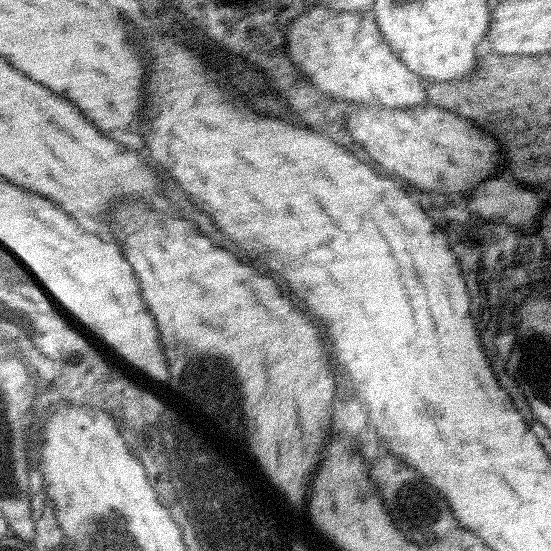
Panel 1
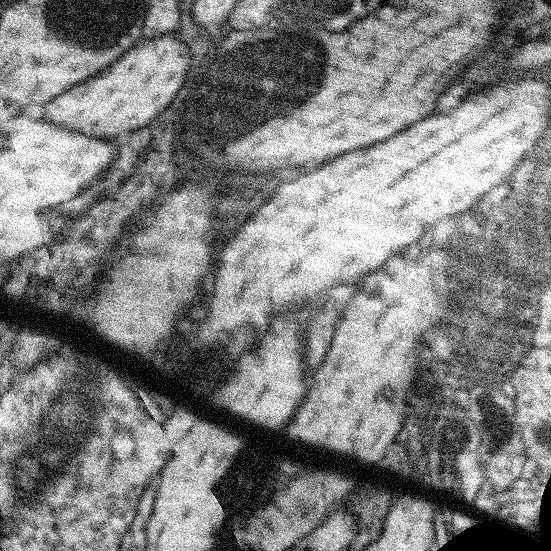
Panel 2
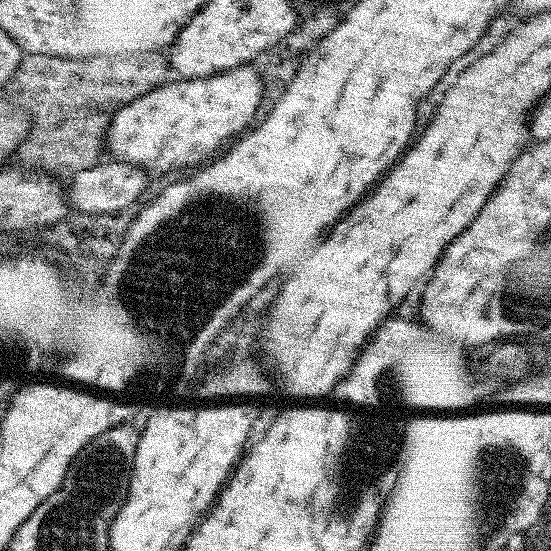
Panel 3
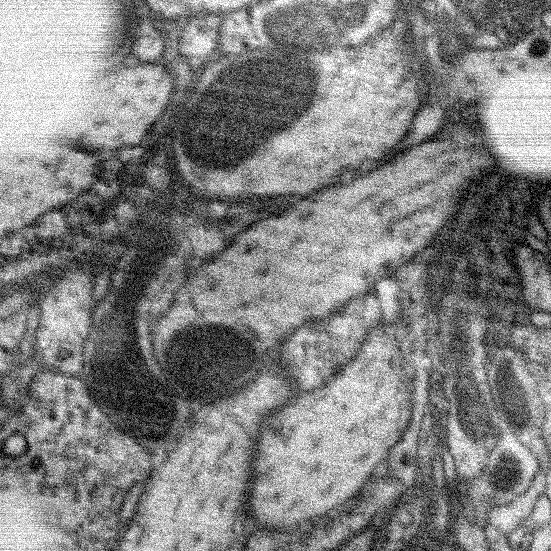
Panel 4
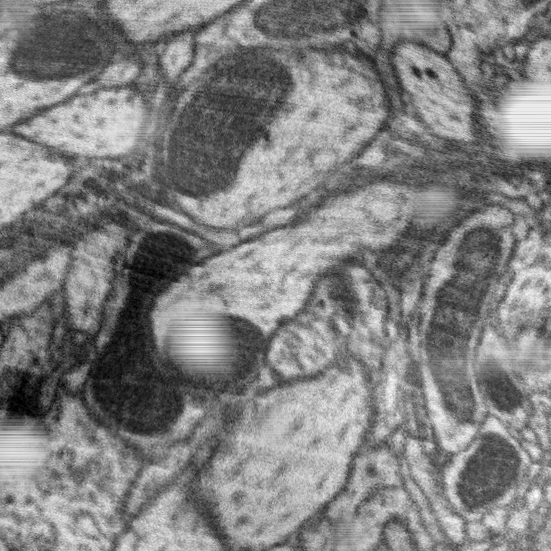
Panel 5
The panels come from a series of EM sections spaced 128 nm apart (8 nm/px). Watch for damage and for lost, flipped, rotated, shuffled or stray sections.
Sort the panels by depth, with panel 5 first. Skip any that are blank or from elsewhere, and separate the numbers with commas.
5, 4, 2, 1, 3

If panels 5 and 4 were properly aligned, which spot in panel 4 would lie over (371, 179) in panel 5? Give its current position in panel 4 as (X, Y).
(380, 182)

